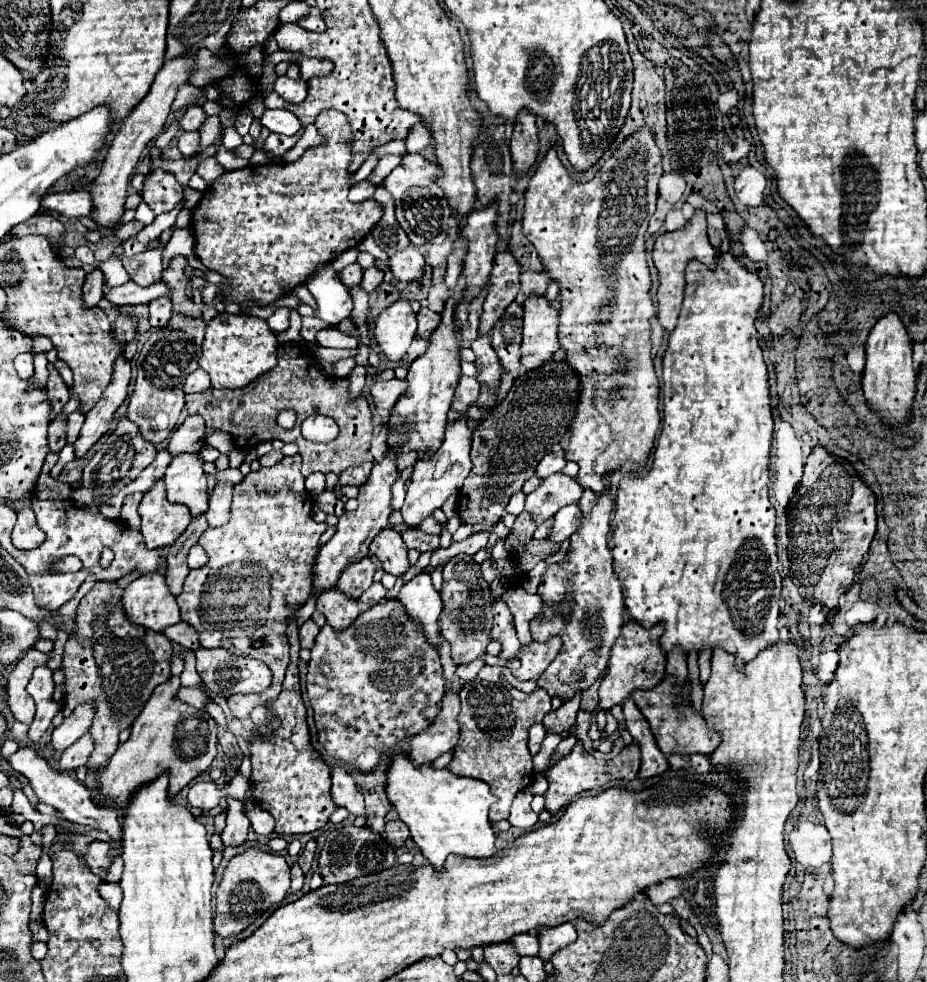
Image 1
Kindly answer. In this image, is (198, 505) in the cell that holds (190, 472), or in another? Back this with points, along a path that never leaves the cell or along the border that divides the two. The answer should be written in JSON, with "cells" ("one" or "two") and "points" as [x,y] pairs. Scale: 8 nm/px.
{"cells":"one","points":[[190,489]]}

